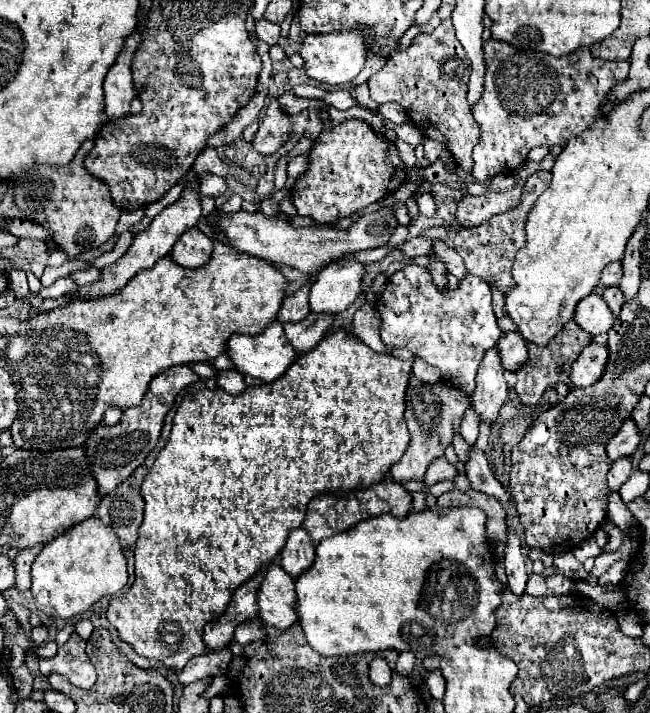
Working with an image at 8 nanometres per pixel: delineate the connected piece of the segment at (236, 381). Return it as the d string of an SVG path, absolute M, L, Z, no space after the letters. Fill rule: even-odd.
M218 370L216 380L218 380L220 388L224 388L228 394L234 394L234 396L244 392L244 388L246 388L244 376L236 370Z

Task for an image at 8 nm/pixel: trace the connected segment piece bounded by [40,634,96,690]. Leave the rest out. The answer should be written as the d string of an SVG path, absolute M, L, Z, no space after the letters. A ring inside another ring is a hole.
M72 634L70 640L58 648L54 658L40 658L40 672L44 676L58 672L84 690L90 690L96 682L94 666L86 656L86 642L78 634Z

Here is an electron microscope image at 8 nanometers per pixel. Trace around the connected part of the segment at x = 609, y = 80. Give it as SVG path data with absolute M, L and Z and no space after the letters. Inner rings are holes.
M486 40L484 42L484 92L478 104L472 106L472 116L480 124L482 136L474 148L474 178L484 184L496 174L514 174L516 168L526 160L534 146L564 146L572 136L584 132L594 120L604 116L604 106L608 106L608 94L612 88L628 78L630 62L606 62L594 58L588 48L578 48L568 56L556 58L542 52L518 50L506 42Z

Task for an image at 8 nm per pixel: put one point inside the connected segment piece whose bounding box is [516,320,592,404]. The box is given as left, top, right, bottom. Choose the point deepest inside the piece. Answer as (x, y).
(545, 364)

